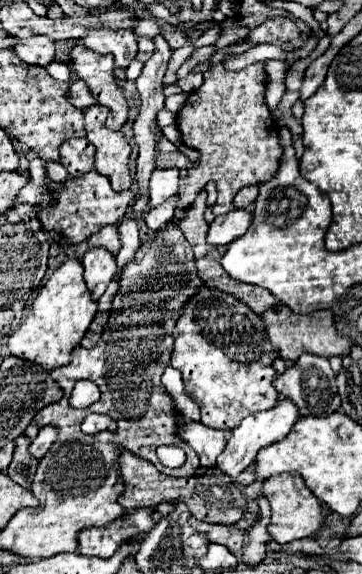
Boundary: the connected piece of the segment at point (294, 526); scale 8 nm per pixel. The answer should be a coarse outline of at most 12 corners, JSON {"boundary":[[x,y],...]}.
{"boundary":[[297,473],[263,481],[277,543],[311,537],[323,505]]}

